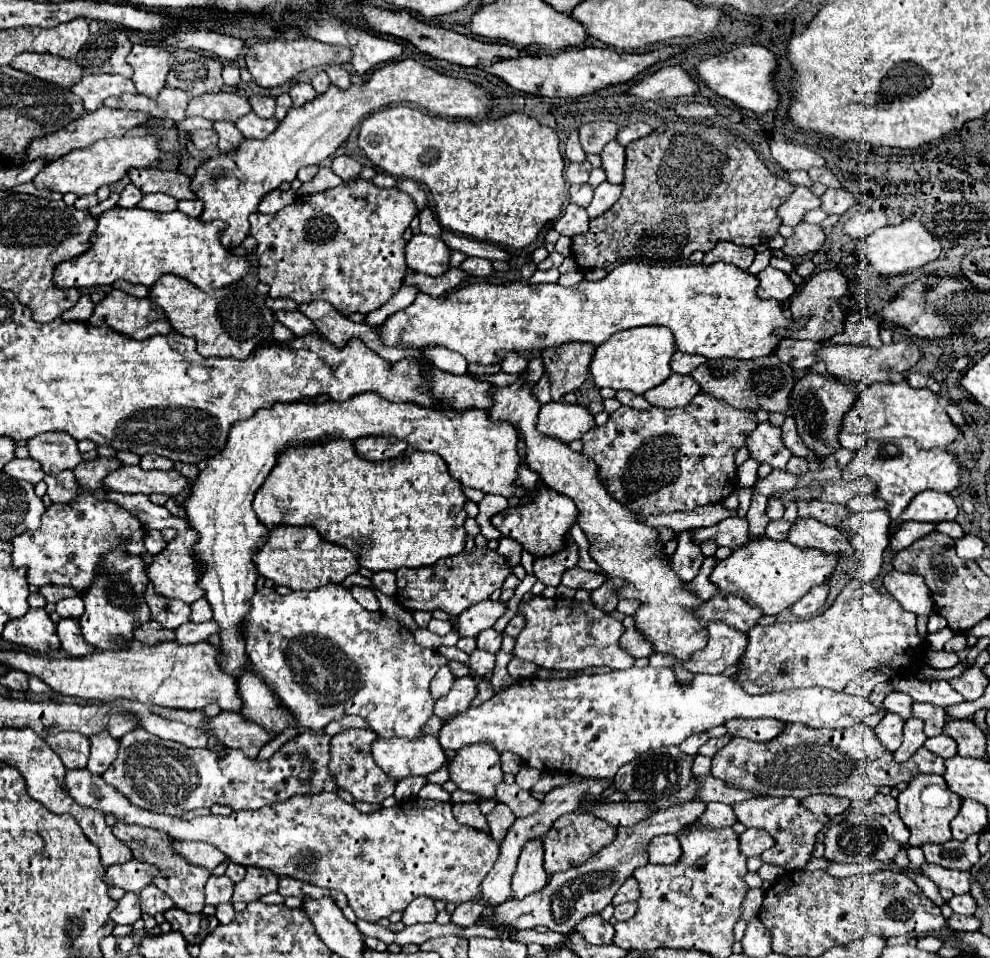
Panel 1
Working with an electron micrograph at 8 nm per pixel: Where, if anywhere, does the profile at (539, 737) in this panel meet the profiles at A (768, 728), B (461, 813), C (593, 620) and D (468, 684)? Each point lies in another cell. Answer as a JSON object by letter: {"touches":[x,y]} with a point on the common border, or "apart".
{"A":{"touches":[754,718]},"B":"apart","C":{"touches":[623,668]},"D":{"touches":[464,711]}}

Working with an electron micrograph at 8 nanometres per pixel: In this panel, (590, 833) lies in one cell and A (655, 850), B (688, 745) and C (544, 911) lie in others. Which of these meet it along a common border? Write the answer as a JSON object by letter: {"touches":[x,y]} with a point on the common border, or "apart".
{"A":"apart","B":"apart","C":{"touches":[589,858]}}

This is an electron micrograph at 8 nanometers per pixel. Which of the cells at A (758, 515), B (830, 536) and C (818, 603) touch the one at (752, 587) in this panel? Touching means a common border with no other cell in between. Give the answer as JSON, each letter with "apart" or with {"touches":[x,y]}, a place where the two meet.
{"A":{"touches":[756,539]},"B":{"touches":[812,548]},"C":{"touches":[807,592]}}

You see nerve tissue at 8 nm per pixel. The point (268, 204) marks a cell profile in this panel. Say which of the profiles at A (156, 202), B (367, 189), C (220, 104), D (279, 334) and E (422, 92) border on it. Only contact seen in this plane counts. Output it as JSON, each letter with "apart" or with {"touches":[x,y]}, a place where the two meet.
{"A":"apart","B":{"touches":[279,210]},"C":"apart","D":"apart","E":{"touches":[263,197]}}

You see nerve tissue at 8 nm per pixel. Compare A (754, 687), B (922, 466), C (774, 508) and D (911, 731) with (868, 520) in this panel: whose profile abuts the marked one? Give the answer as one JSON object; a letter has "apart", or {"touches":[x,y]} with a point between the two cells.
{"A":{"touches":[862,581]},"B":{"touches":[889,520]},"C":"apart","D":"apart"}

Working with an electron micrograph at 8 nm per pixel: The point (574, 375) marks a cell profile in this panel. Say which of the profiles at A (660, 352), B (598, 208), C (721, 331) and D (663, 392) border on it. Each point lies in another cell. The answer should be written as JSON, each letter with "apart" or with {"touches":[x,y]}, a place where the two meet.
{"A":{"touches":[590,361]},"B":"apart","C":{"touches":[567,344]},"D":"apart"}

